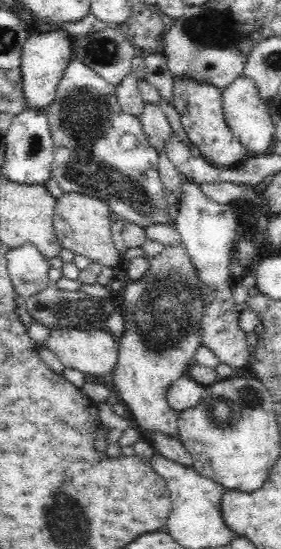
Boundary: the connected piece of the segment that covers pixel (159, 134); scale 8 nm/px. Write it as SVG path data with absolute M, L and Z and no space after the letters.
M144 103L138 118L142 123L142 130L147 136L149 143L156 151L165 152L165 143L169 139L169 135L174 133L167 122L167 117L163 114L163 109L159 104Z

